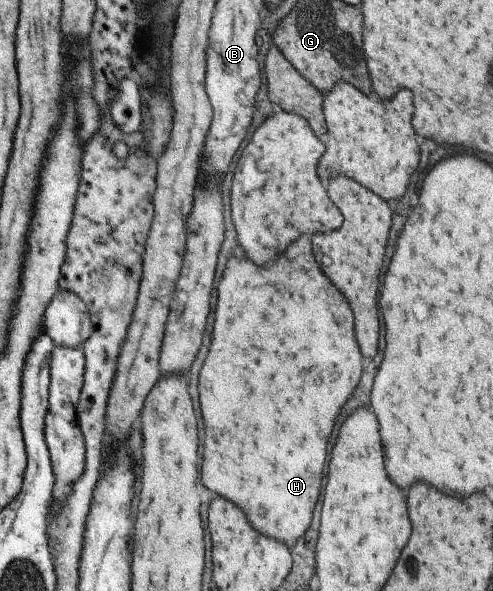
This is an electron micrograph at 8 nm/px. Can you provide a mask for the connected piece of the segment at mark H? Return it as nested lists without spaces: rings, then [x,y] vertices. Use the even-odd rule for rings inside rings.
[[[301,236],[299,240],[295,240],[275,262],[271,262],[267,268],[257,268],[255,264],[251,264],[249,260],[235,260],[235,258],[231,258],[229,262],[227,262],[227,266],[225,266],[225,270],[223,270],[223,276],[221,276],[221,282],[215,283],[215,287],[217,288],[217,296],[215,296],[215,312],[213,312],[213,328],[211,328],[211,344],[209,344],[209,370],[203,370],[203,376],[205,376],[205,380],[201,378],[201,386],[199,386],[199,394],[201,394],[201,424],[205,424],[205,436],[201,436],[203,440],[201,440],[201,448],[203,448],[203,462],[201,462],[201,484],[209,490],[209,492],[213,492],[215,496],[221,496],[221,498],[225,498],[225,500],[229,500],[229,502],[233,502],[235,506],[239,506],[241,508],[241,512],[245,514],[245,518],[247,518],[247,522],[257,530],[259,534],[263,536],[269,536],[269,538],[275,538],[275,540],[281,540],[281,542],[285,542],[285,544],[289,544],[291,547],[291,542],[293,540],[297,540],[307,528],[309,528],[309,520],[311,520],[311,510],[315,508],[315,504],[317,504],[317,496],[319,496],[319,490],[321,490],[321,470],[323,470],[323,464],[325,464],[325,458],[327,458],[327,450],[325,450],[325,446],[327,446],[327,440],[329,440],[329,436],[331,436],[331,430],[333,430],[333,424],[335,424],[335,418],[337,418],[337,414],[339,414],[339,410],[341,410],[341,406],[345,404],[345,400],[351,396],[351,392],[353,392],[353,388],[355,388],[355,384],[357,384],[357,380],[359,380],[359,376],[361,376],[361,354],[359,354],[359,350],[357,350],[357,344],[355,344],[355,336],[353,336],[353,316],[351,316],[351,310],[349,310],[349,306],[345,304],[345,298],[337,292],[337,288],[333,288],[333,284],[329,284],[329,280],[319,272],[319,268],[317,268],[317,264],[315,264],[315,260],[313,260],[313,256],[311,256],[311,250],[309,250],[309,240],[307,240],[307,236]],[[267,392],[275,392],[277,394],[277,406],[271,406],[271,428],[265,428],[265,430],[271,430],[269,434],[271,436],[265,436],[265,444],[267,446],[271,446],[271,452],[263,452],[263,444],[261,444],[261,440],[259,442],[251,442],[251,398],[259,398],[259,402],[261,404],[265,404],[265,400],[261,398],[263,394],[267,394]]]

